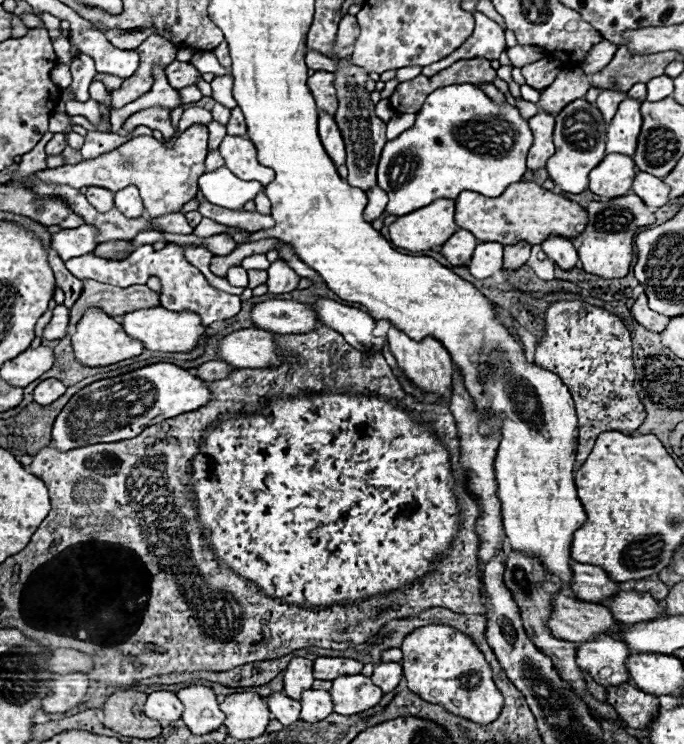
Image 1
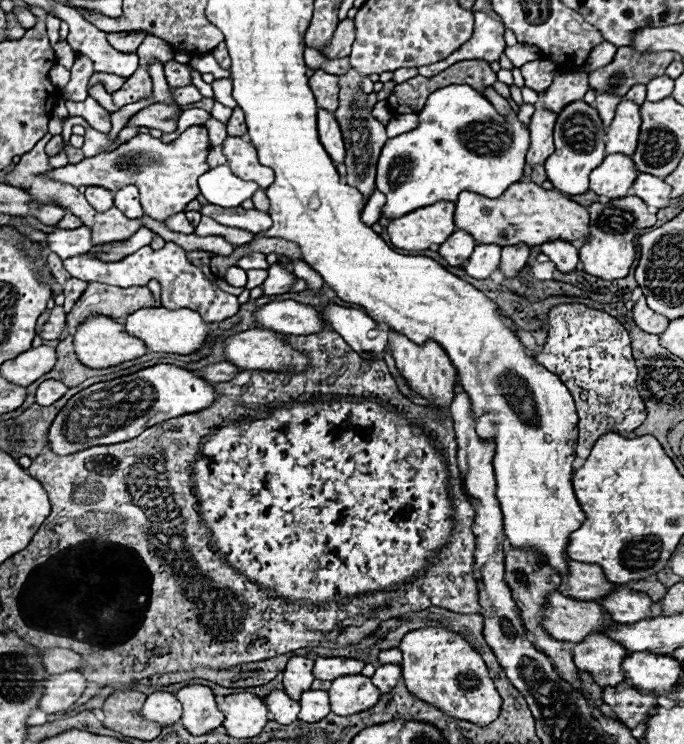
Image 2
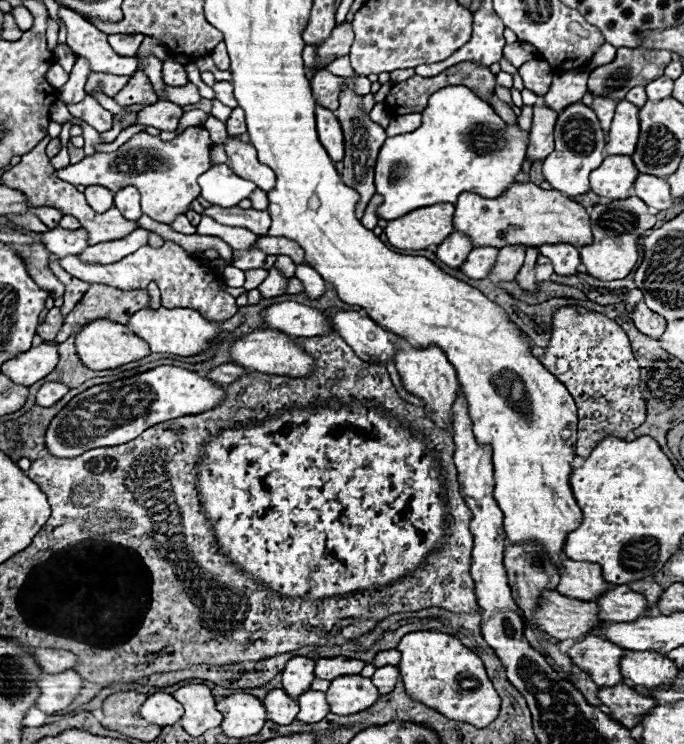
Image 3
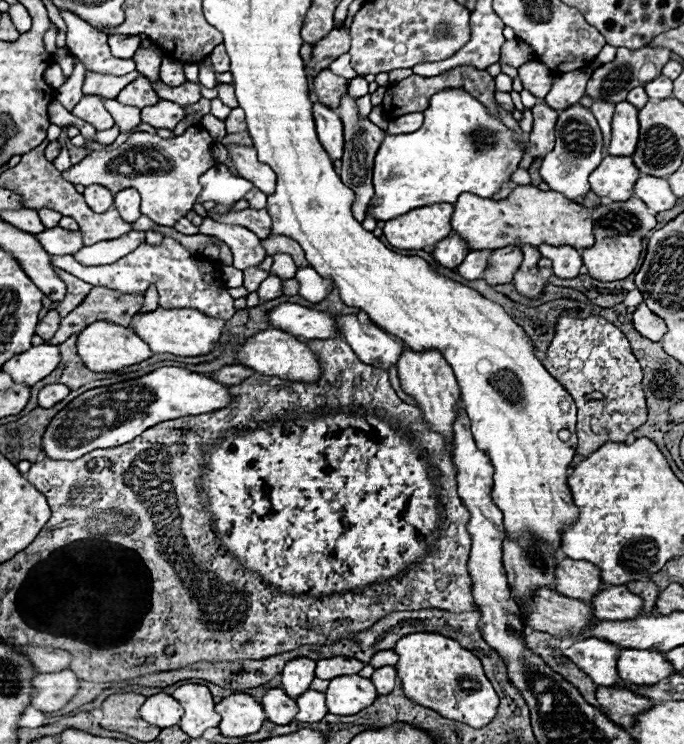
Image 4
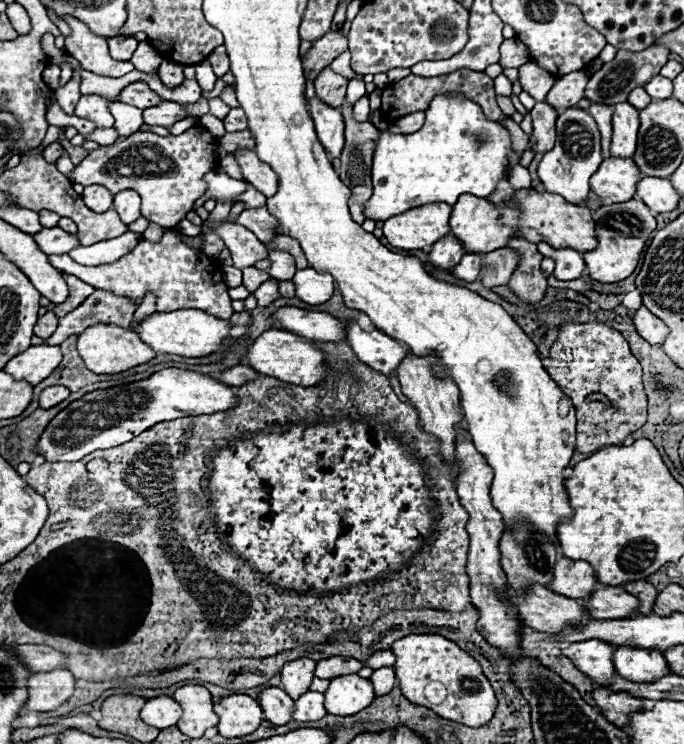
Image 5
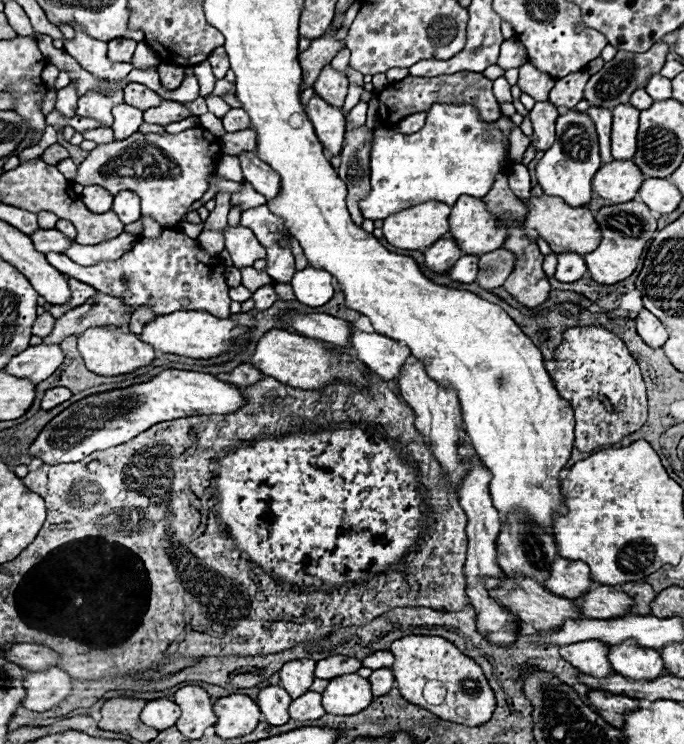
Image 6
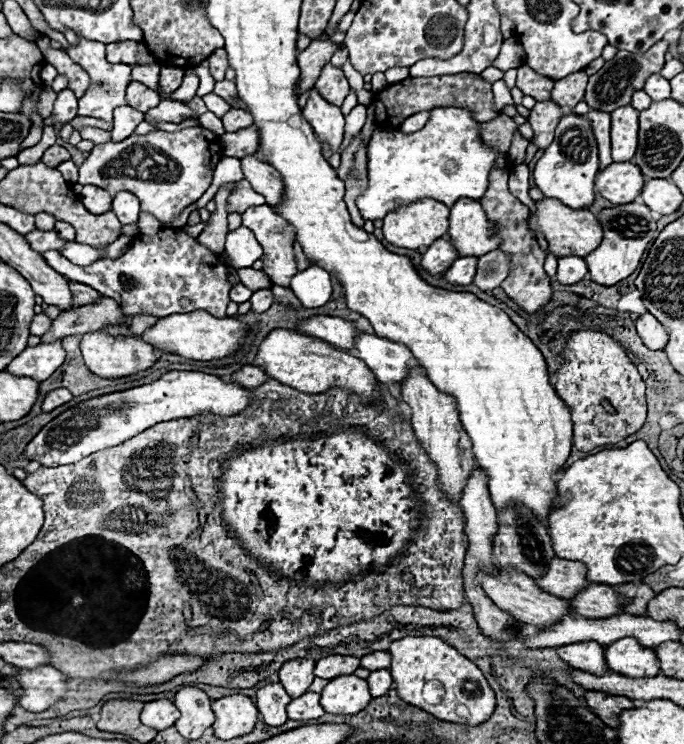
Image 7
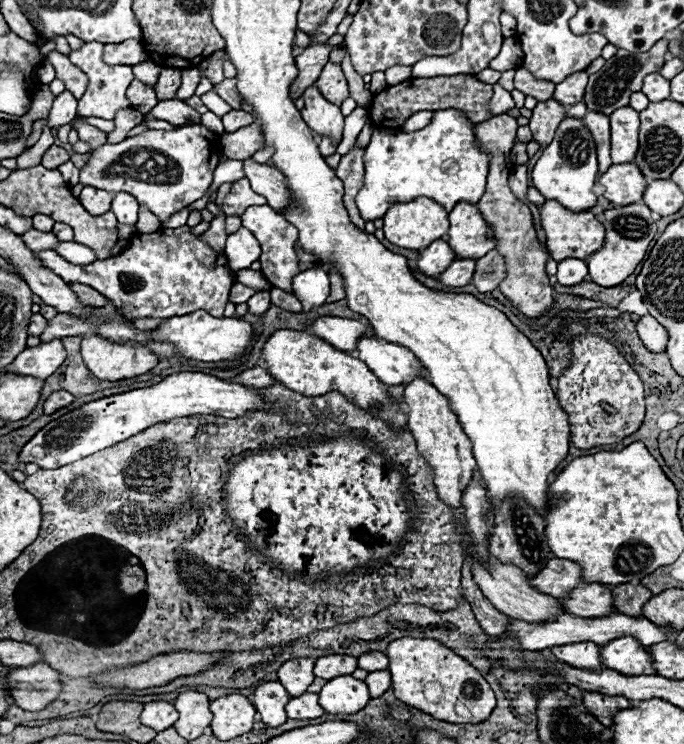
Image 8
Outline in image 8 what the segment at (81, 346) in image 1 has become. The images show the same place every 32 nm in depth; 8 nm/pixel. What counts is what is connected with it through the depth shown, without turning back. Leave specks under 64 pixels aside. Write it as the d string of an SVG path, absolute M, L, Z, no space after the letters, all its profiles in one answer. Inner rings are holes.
M96 334L82 340L82 358L100 380L126 380L148 374L160 360L144 346L112 344Z

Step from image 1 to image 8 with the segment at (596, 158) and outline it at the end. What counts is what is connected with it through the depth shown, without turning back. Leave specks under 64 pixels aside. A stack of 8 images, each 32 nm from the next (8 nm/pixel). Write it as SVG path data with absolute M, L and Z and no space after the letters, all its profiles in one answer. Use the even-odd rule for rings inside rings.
M564 118L556 130L554 140L542 150L542 156L534 164L532 184L546 198L560 202L570 212L584 212L596 206L594 180L596 180L598 164L596 164L596 144L592 142L592 134L582 120Z

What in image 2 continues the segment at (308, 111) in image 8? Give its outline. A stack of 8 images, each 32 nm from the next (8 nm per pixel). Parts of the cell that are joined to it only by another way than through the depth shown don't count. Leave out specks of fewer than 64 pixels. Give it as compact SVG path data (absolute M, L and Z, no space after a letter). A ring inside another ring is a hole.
M318 108L318 134L320 134L320 142L326 148L326 152L330 154L330 158L338 164L344 160L344 142L342 142L342 132L340 126L334 118L332 112Z

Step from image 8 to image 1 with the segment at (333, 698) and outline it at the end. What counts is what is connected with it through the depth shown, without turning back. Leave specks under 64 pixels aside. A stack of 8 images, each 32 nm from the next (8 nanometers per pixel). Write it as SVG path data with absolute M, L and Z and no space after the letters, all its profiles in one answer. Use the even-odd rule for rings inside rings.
M336 678L330 688L334 712L342 716L352 716L374 708L380 698L382 690L372 684L372 680L340 680Z

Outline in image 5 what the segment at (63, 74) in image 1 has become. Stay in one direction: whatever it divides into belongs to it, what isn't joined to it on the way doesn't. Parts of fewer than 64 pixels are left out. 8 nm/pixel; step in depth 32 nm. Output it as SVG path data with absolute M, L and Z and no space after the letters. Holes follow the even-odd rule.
M54 64L48 65L44 72L42 72L42 78L44 78L44 82L52 88L52 90L56 90L58 88L58 78L60 78L60 67Z

